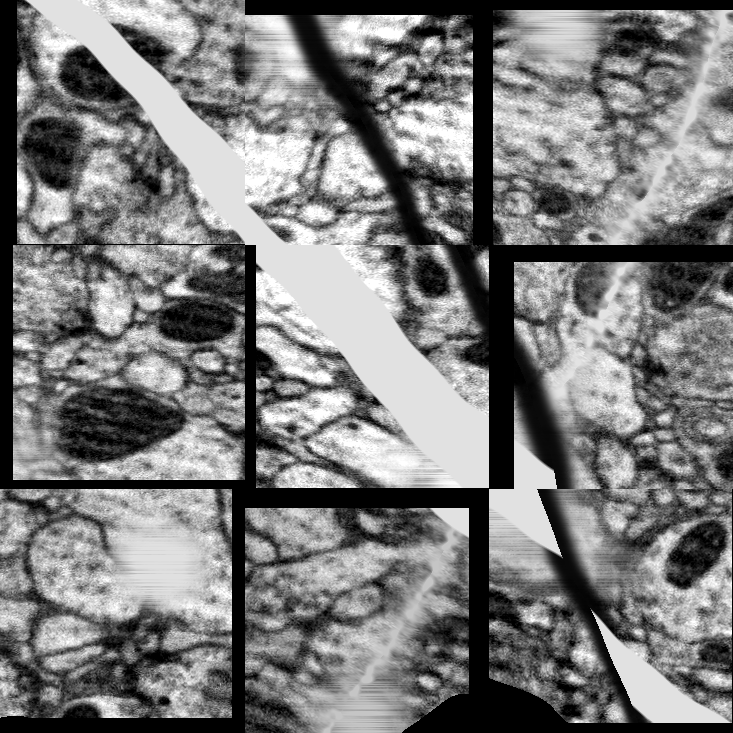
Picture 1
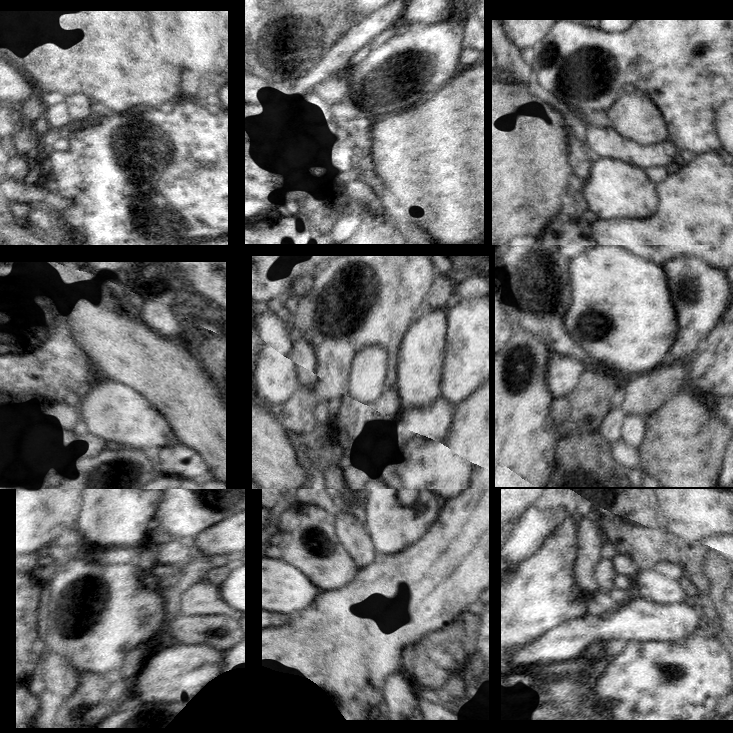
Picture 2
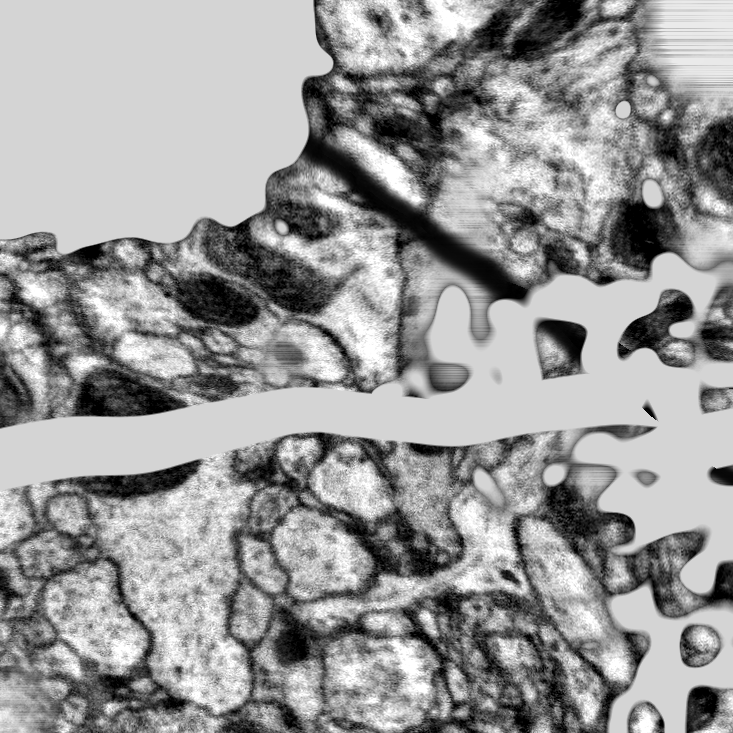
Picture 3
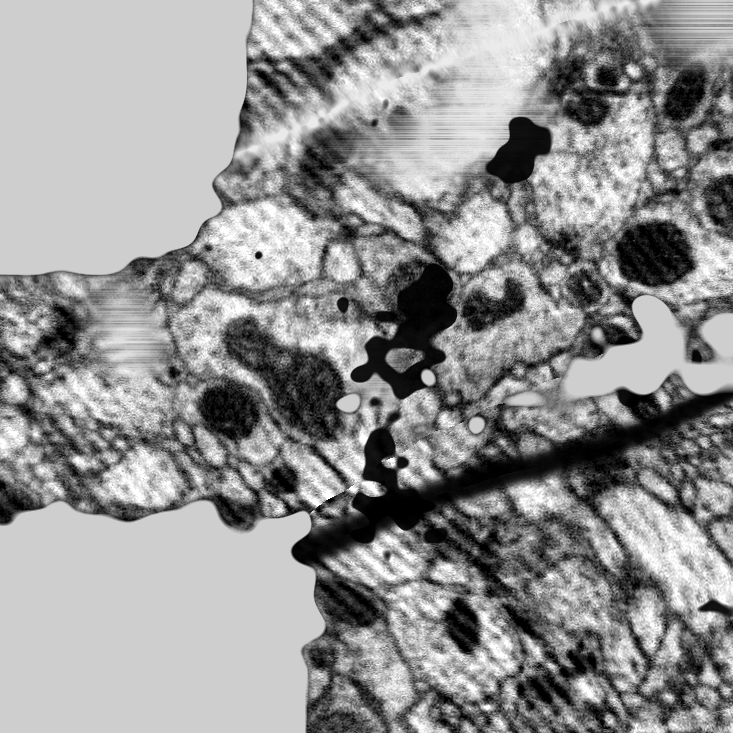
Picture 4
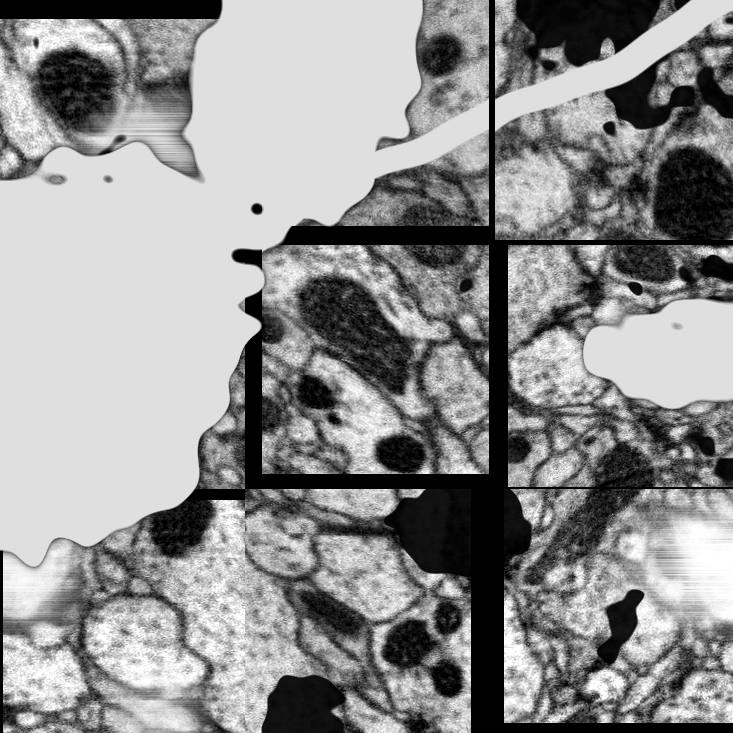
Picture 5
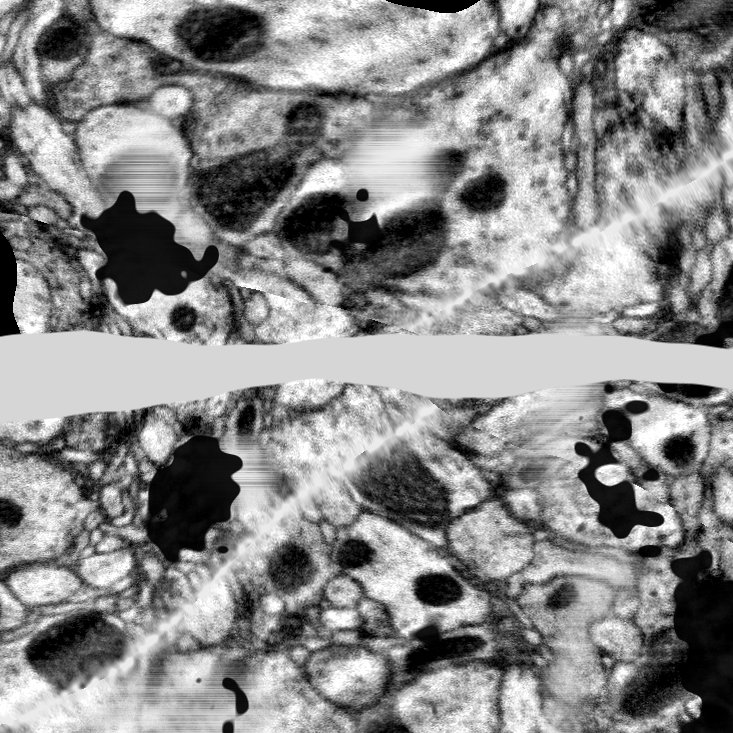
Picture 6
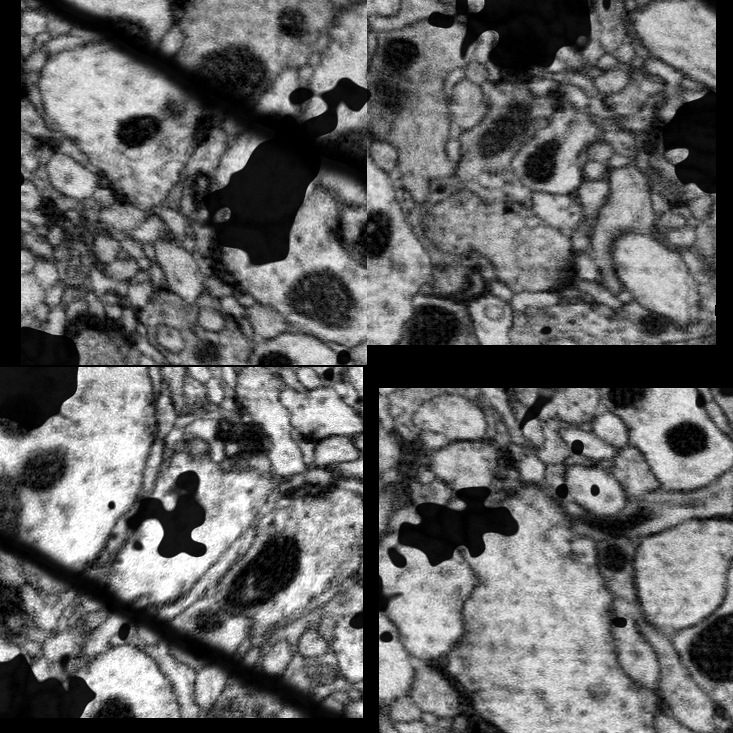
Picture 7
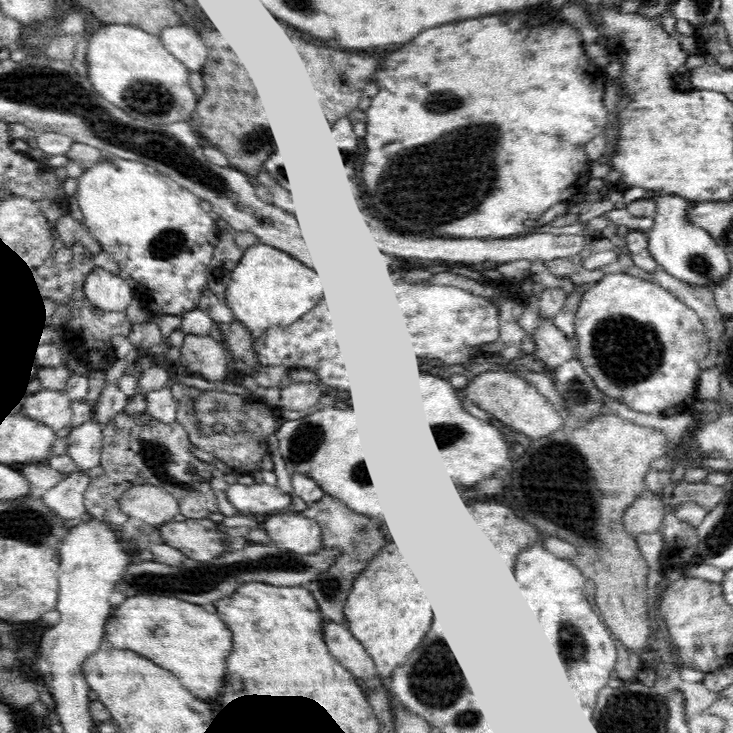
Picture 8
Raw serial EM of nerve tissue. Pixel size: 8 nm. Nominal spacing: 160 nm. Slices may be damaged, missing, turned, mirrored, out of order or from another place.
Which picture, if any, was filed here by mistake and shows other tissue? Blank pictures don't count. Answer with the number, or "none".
2

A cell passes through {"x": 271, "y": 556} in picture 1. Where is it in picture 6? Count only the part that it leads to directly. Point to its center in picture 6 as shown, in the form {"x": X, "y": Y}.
{"x": 355, "y": 678}

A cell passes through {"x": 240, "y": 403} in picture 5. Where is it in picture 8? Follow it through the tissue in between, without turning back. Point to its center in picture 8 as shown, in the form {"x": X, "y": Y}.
{"x": 204, "y": 355}

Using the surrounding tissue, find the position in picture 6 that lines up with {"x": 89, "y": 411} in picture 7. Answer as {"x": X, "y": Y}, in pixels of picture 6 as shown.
{"x": 509, "y": 155}

